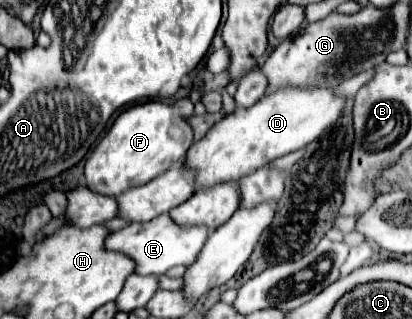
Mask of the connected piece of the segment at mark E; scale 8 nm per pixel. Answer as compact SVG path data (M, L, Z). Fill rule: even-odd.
M158 215L148 223L130 223L106 237L106 251L120 251L134 263L136 275L164 275L174 265L190 265L208 239L206 227L178 227L168 215Z

